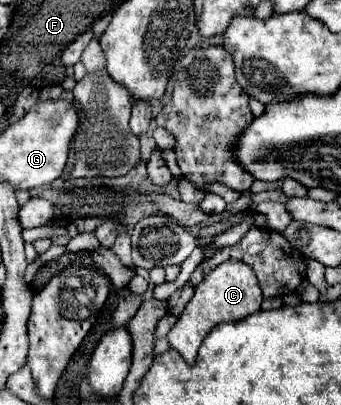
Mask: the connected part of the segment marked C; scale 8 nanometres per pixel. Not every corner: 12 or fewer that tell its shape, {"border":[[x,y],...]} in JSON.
{"border":[[242,261],[196,287],[168,343],[188,365],[218,323],[256,313],[262,291]]}

